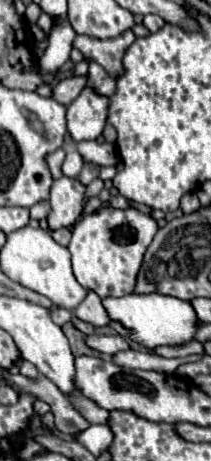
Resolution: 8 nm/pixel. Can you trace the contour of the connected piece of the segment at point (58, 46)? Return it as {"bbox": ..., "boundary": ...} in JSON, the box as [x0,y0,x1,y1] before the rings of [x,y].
{"bbox":[38,18,76,72],"boundary":[[[54,18],[54,20],[56,20],[56,26],[52,28],[48,36],[48,48],[44,50],[38,62],[44,72],[56,72],[68,60],[70,50],[72,50],[72,40],[76,36],[68,20],[64,18]]]}

